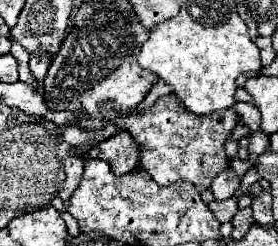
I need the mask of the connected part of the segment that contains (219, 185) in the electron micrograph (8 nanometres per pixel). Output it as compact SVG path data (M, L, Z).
M225 169L213 179L211 191L213 191L215 199L227 199L239 189L239 185L241 185L241 179L235 175L235 171L233 169Z

